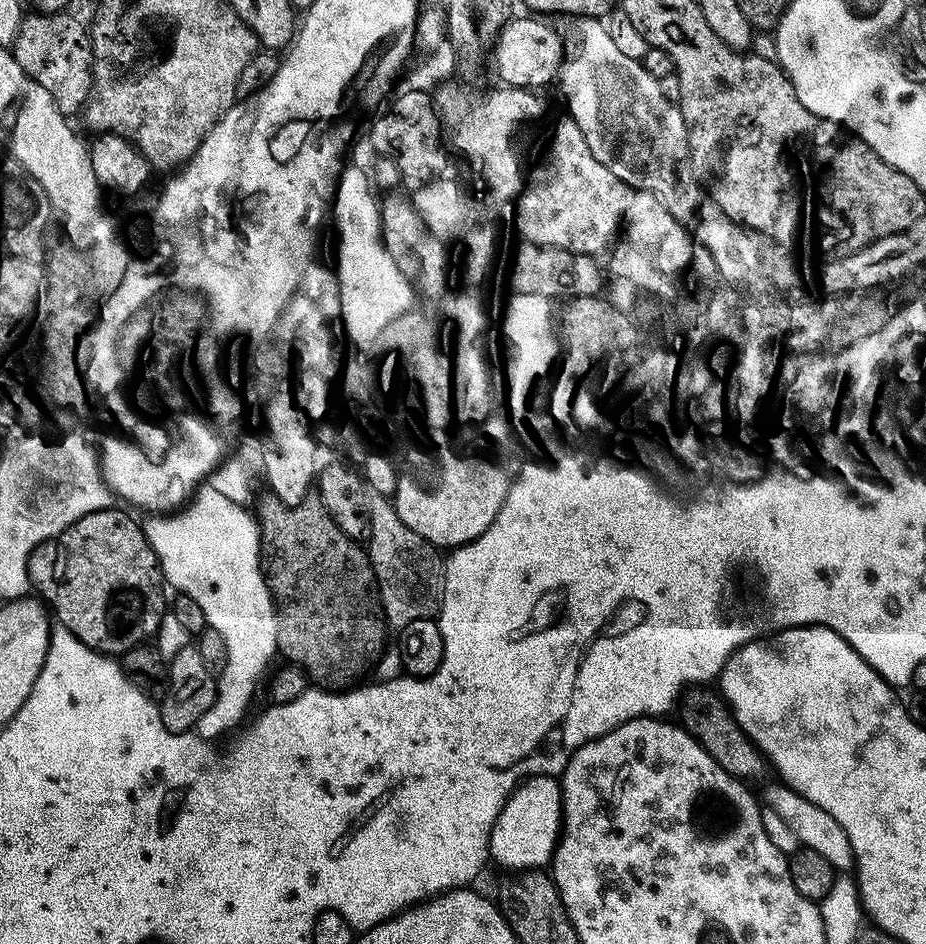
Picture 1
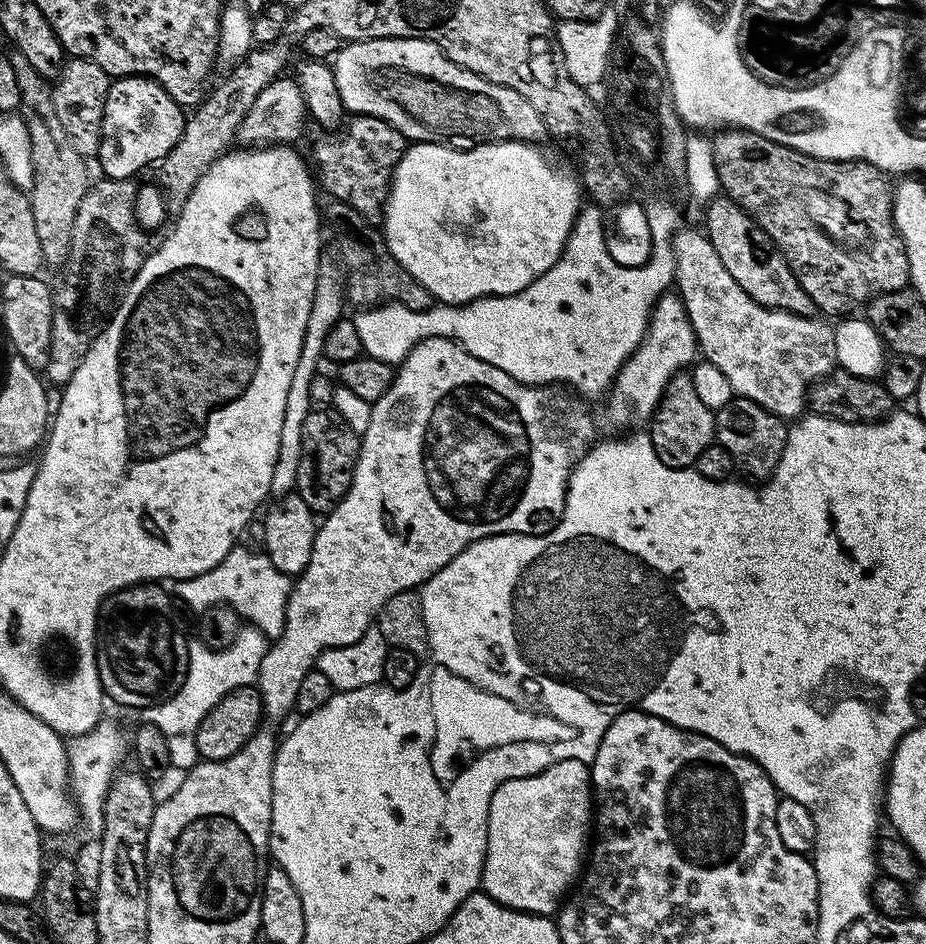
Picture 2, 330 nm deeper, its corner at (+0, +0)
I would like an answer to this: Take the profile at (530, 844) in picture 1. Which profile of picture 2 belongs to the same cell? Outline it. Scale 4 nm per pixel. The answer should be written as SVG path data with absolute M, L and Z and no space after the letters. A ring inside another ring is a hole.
M563 760L551 764L538 774L507 780L505 784L498 786L498 790L494 790L494 798L490 798L488 811L488 849L484 859L483 891L505 908L551 917L561 907L562 897L581 875L593 816L594 800L590 795L590 768L580 760Z

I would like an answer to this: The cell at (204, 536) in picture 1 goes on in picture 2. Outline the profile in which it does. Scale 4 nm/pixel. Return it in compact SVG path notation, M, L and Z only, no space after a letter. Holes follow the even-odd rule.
M243 546L237 547L218 566L195 576L194 579L175 583L175 595L179 596L197 612L204 612L220 605L233 608L249 625L259 628L268 638L278 638L286 622L288 596L293 581L270 562L263 551L251 552Z

